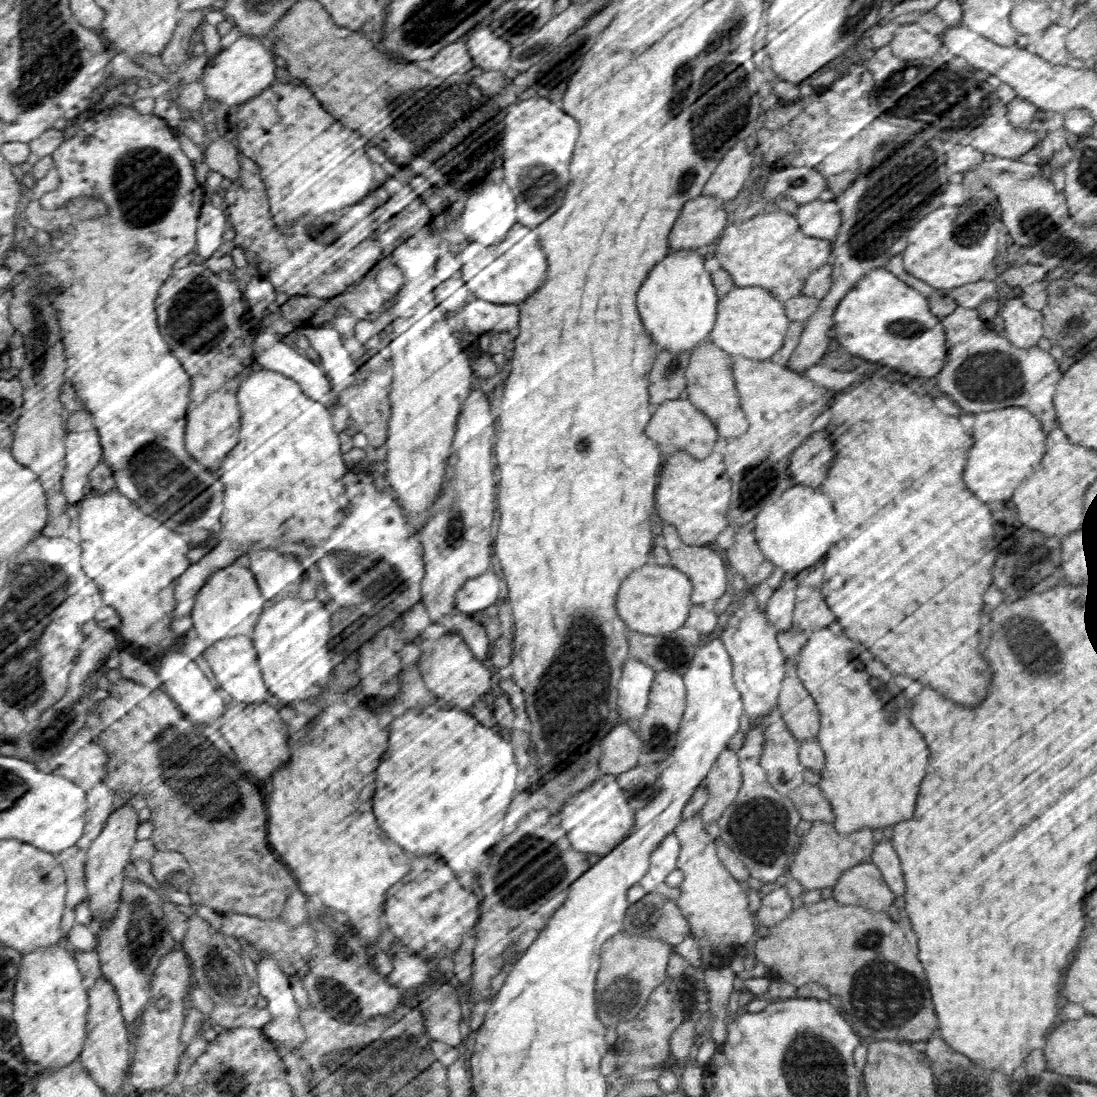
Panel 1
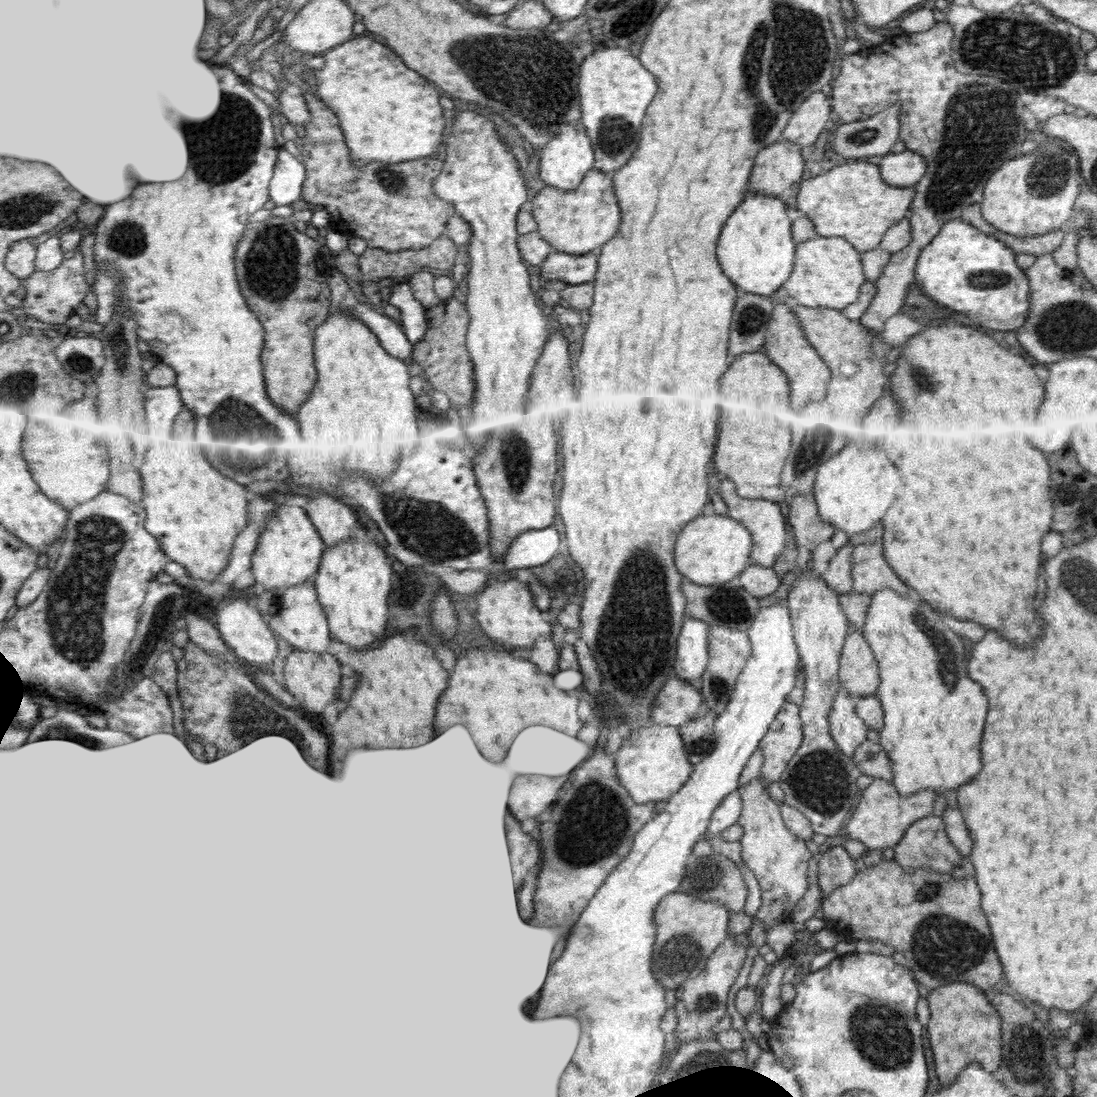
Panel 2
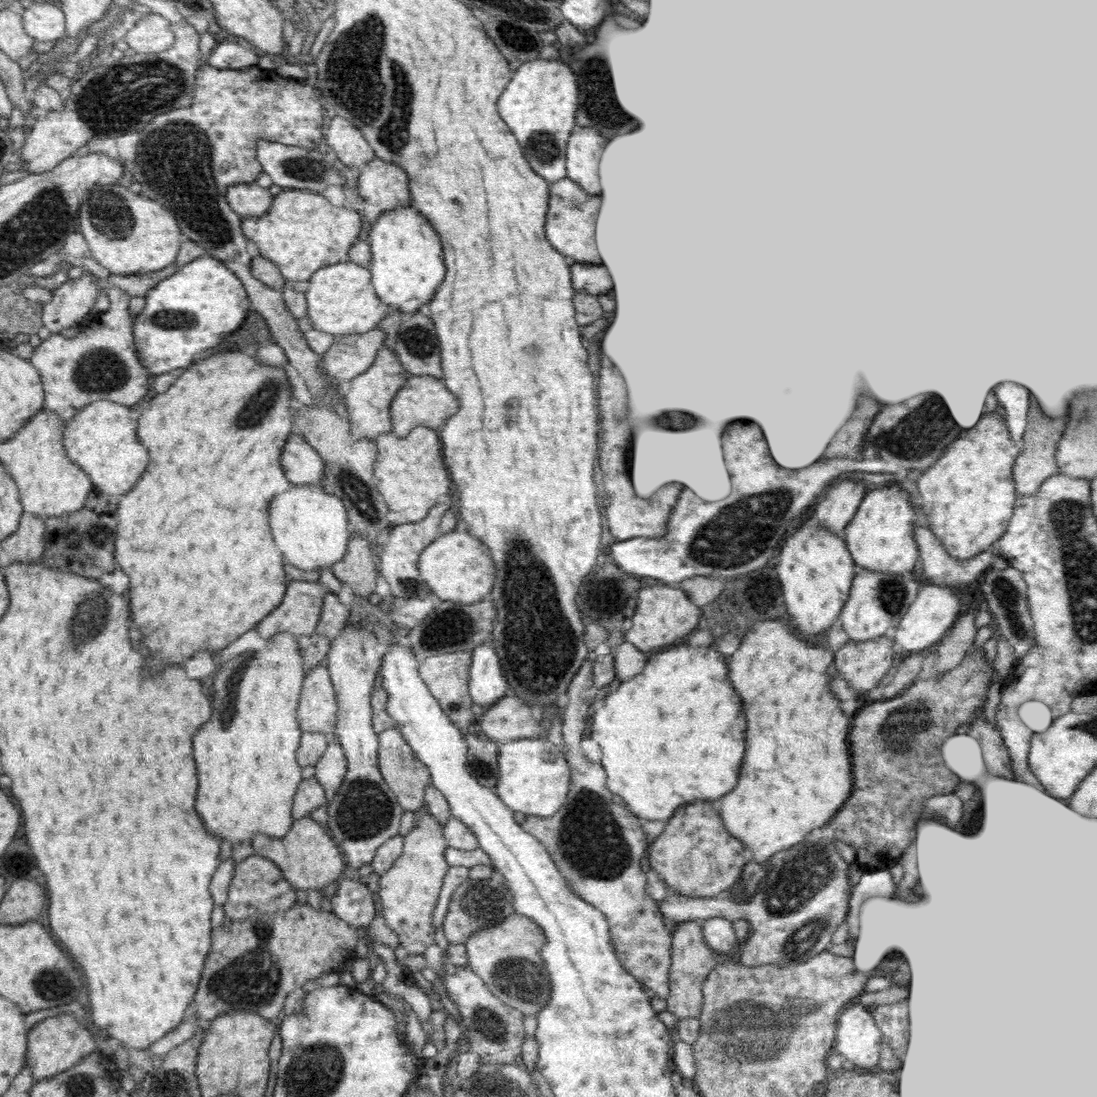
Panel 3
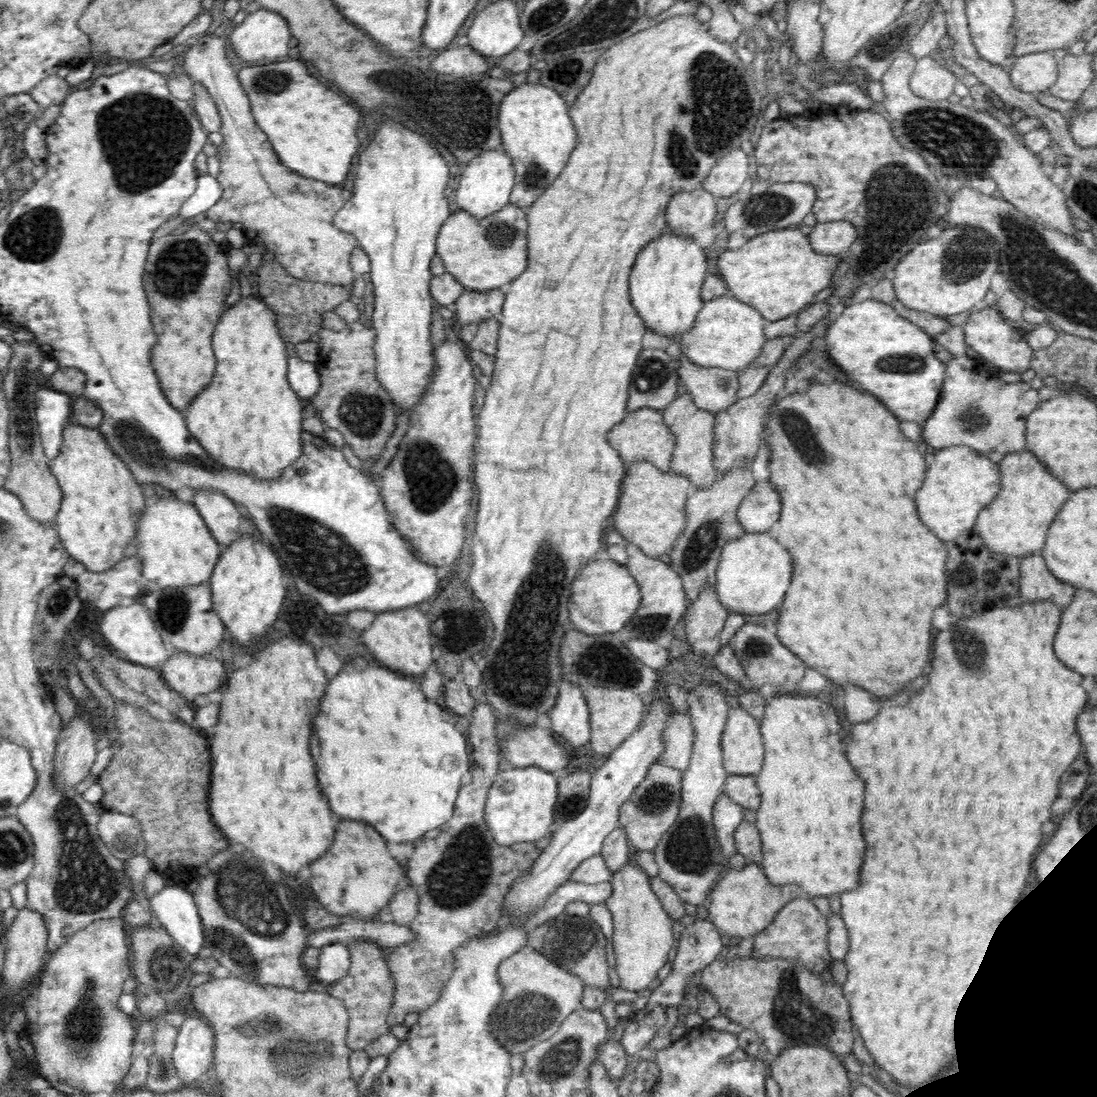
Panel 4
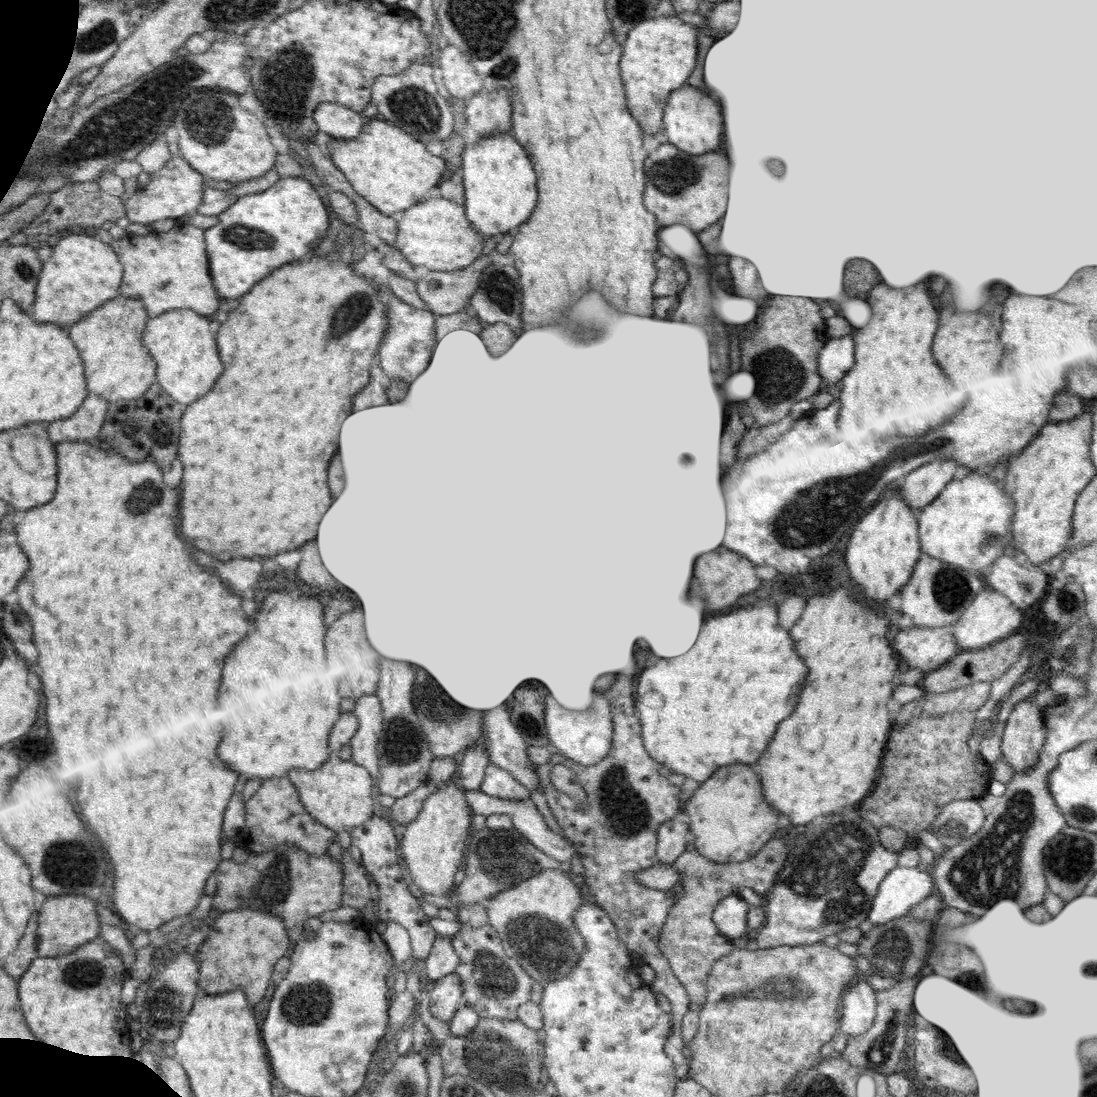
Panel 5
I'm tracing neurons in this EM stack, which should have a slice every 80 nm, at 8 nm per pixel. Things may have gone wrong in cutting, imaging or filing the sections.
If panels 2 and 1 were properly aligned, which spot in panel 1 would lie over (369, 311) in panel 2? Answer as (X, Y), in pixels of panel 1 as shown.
(289, 357)

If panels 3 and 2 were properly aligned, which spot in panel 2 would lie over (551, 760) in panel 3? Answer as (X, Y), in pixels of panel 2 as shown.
(625, 744)

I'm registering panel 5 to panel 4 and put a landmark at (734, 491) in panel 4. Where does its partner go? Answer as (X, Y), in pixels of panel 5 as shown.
(395, 391)

